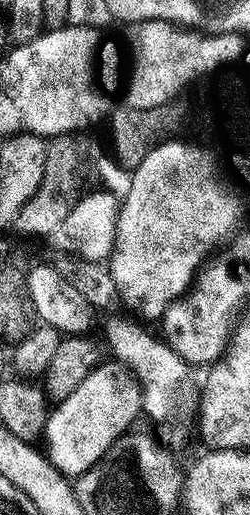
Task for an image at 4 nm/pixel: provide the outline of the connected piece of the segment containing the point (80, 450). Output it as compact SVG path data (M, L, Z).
M100 361L65 399L49 410L44 426L46 454L60 474L75 477L86 473L123 435L129 434L132 422L141 418L140 384L135 375L119 361Z

